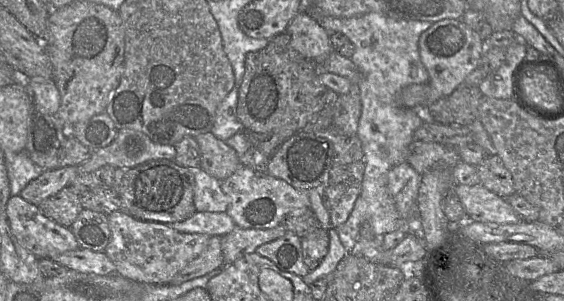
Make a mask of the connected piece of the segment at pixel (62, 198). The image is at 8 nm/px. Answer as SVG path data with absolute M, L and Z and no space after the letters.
M70 187L62 188L38 206L46 217L66 228L71 227L83 210L80 196Z

